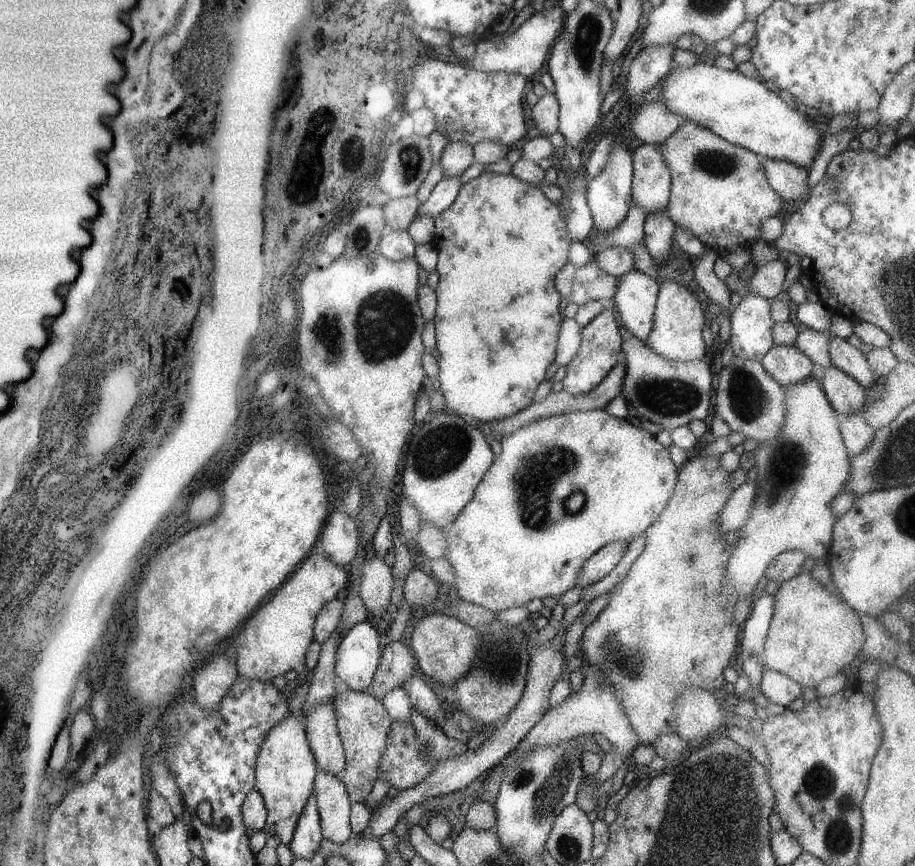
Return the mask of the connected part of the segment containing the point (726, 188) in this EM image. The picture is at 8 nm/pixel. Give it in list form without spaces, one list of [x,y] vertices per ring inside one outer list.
[[[687,120],[658,149],[671,175],[665,211],[677,230],[691,232],[704,247],[712,248],[719,254],[738,246],[749,248],[760,238],[759,227],[767,218],[784,214],[786,204],[770,187],[762,169],[761,156],[754,152],[727,142],[709,129]]]

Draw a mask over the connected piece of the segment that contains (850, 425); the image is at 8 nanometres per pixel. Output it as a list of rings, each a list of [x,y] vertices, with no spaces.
[[[860,411],[841,417],[840,435],[850,457],[858,455],[870,443],[874,430],[865,422]]]

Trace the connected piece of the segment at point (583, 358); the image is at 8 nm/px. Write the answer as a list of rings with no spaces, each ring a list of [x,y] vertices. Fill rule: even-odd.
[[[613,309],[602,310],[595,318],[582,326],[578,353],[566,364],[565,376],[560,380],[562,392],[576,395],[594,389],[616,364],[624,360],[621,341]]]

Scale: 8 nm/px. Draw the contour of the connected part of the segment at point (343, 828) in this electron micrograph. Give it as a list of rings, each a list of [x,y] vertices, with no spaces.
[[[317,771],[312,794],[316,798],[322,838],[335,844],[345,842],[351,836],[351,804],[339,776]]]

